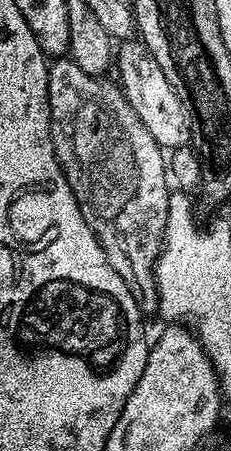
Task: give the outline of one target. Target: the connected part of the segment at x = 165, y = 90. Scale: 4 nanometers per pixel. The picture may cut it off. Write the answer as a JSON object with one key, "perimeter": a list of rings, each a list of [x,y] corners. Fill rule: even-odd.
{"perimeter":[[[133,37],[124,40],[115,51],[115,71],[116,67],[121,92],[127,97],[131,109],[135,109],[139,121],[143,121],[147,133],[151,133],[163,149],[186,146],[190,142],[187,113],[175,89],[171,89],[171,81],[167,81],[163,69],[159,69],[159,61],[151,57],[145,44]]]}

